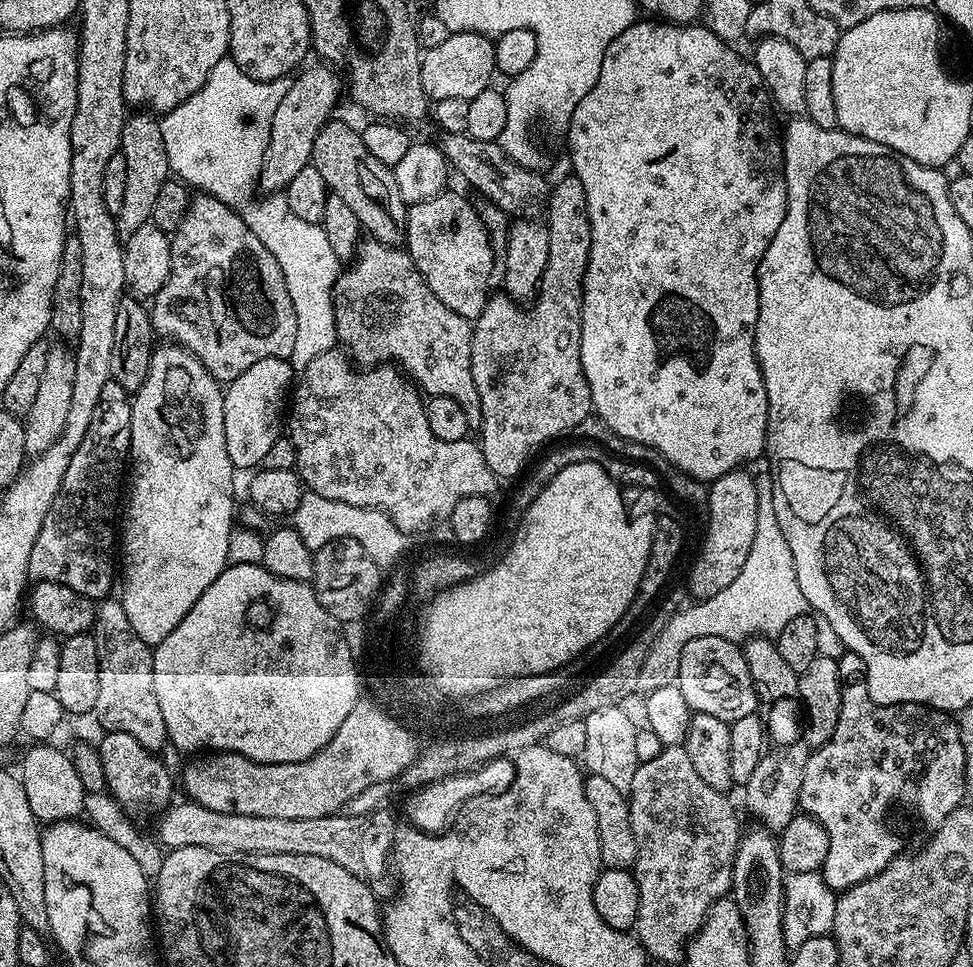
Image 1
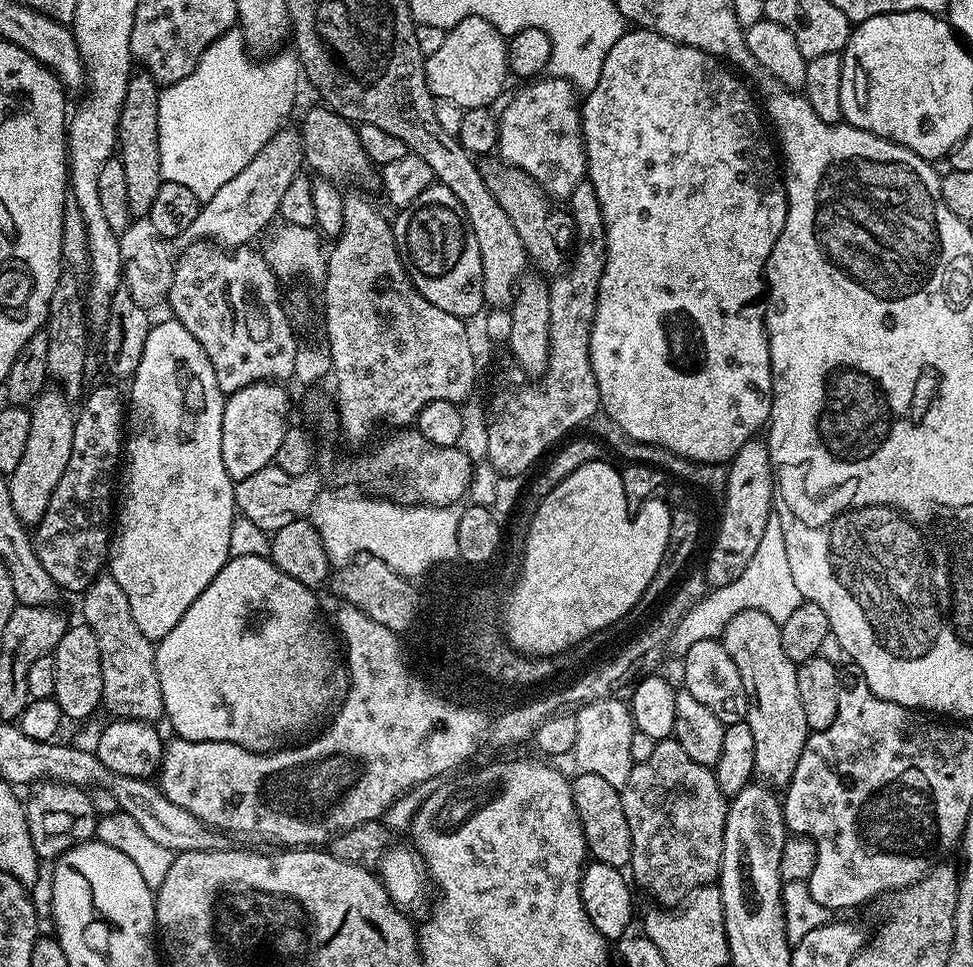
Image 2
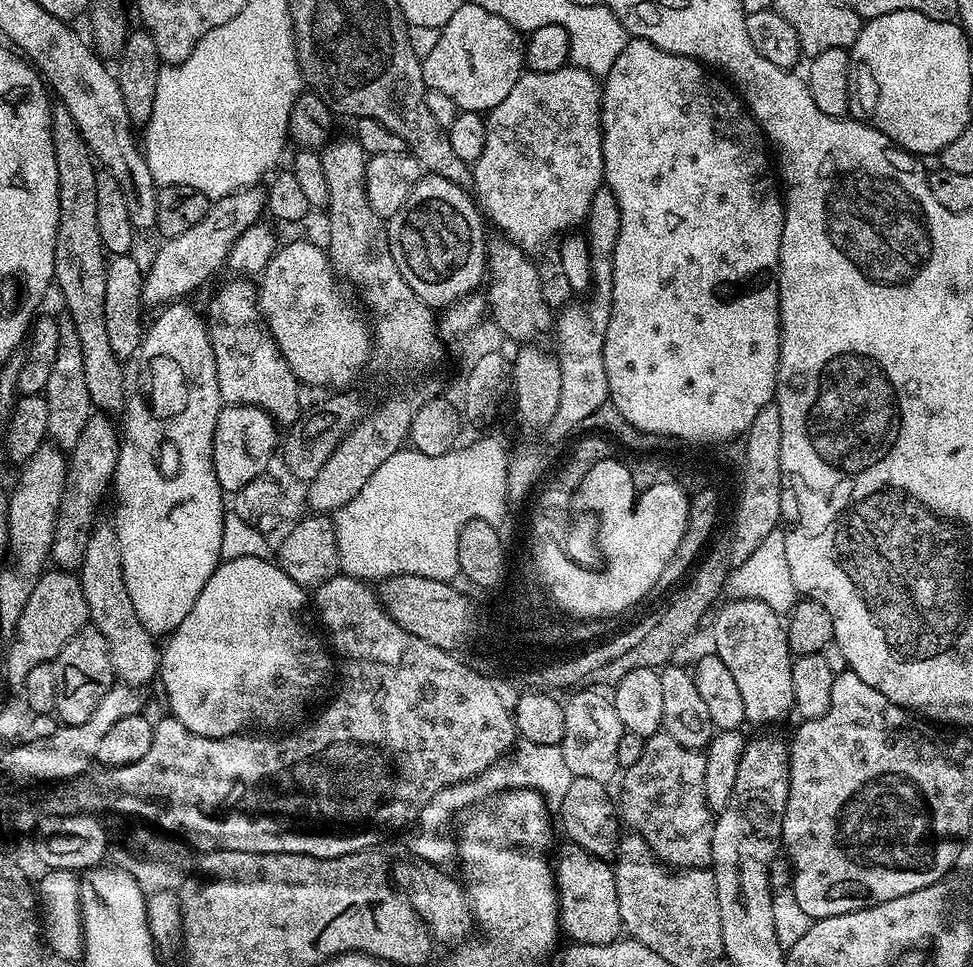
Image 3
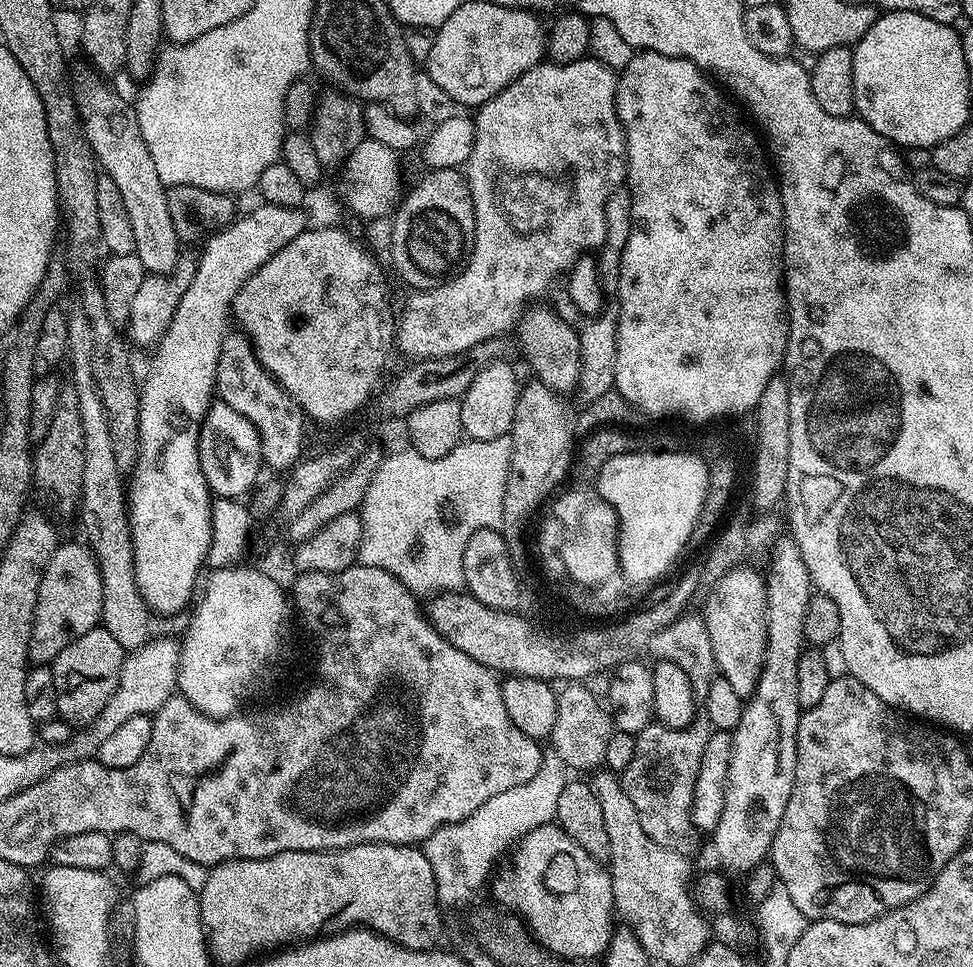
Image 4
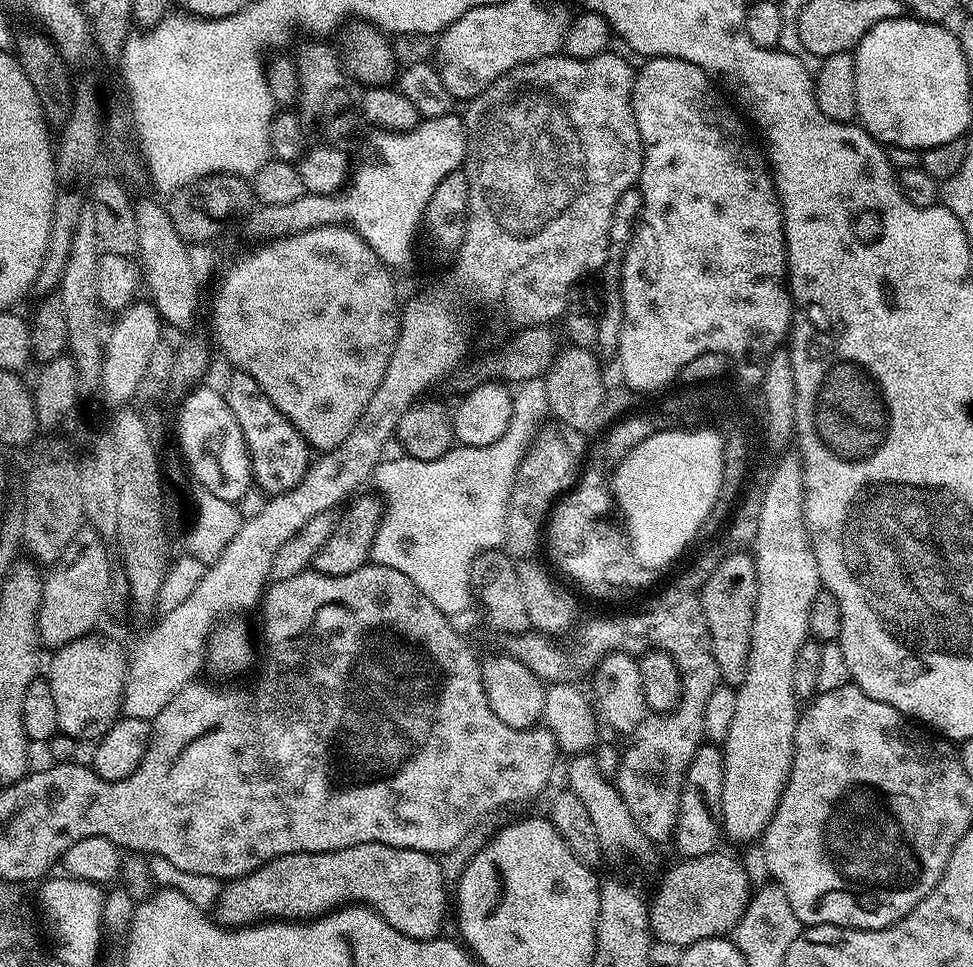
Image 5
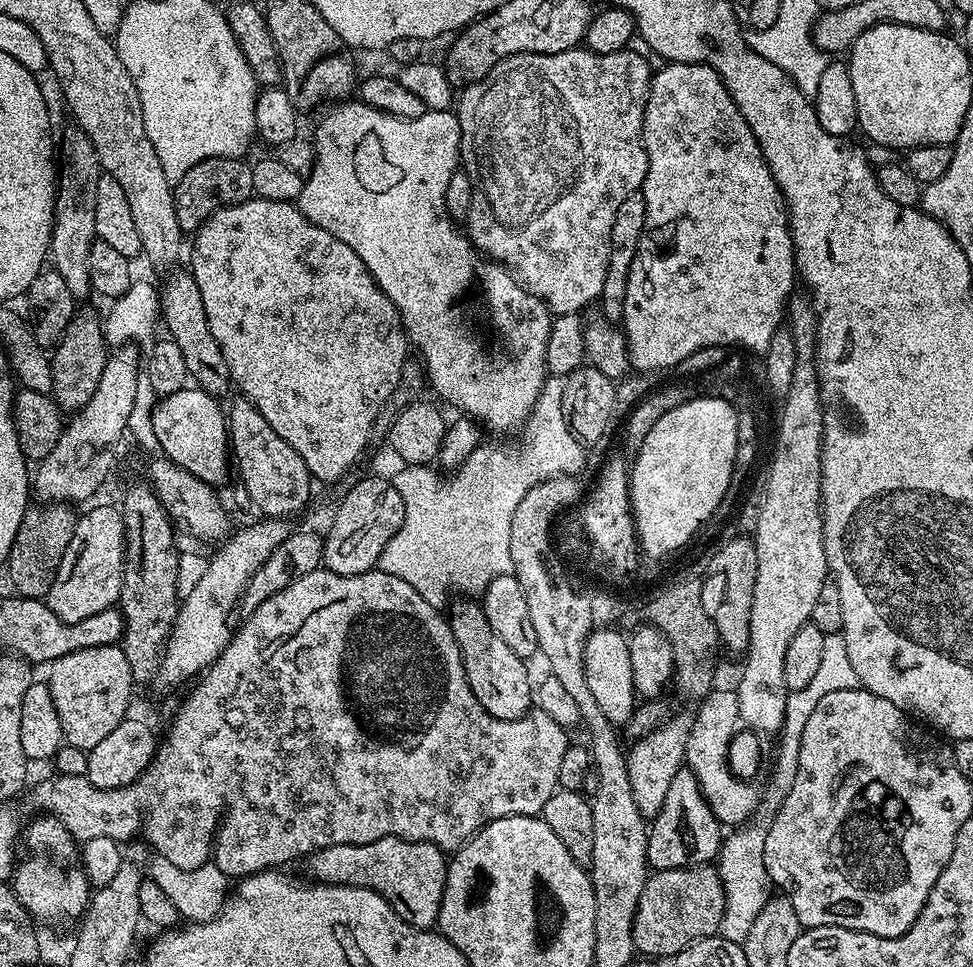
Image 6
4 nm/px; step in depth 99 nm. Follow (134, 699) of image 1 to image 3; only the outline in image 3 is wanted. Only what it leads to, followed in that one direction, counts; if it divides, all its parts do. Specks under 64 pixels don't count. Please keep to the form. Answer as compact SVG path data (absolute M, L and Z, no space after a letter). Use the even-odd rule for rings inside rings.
M100 522L93 527L92 536L86 542L86 554L80 563L78 575L86 594L91 627L97 628L102 638L106 638L110 662L117 677L123 683L133 686L145 686L151 680L153 683L158 676L161 649L146 630L146 626L138 622L138 614L134 614L134 602L130 602L130 594L126 594L126 582L122 578L122 550L118 546L116 530L111 523Z

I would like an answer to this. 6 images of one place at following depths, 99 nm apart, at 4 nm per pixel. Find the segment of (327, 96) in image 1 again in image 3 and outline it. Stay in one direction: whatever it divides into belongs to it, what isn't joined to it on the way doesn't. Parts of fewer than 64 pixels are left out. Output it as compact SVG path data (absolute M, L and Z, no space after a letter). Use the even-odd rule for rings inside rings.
M256 186L243 188L241 192L215 201L206 218L202 218L198 226L190 226L186 234L165 239L164 245L156 248L154 262L144 273L142 298L145 305L160 303L160 306L167 306L188 298L195 288L202 287L220 267L223 269L227 265L234 242L238 242L246 229L257 224L265 212L265 193Z

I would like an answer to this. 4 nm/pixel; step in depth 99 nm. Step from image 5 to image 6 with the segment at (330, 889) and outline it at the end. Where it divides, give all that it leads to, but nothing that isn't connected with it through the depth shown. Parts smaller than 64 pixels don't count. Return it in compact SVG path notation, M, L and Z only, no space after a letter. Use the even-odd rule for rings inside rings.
M397 836L378 838L374 842L365 844L343 844L342 846L330 846L312 853L307 857L306 864L312 871L311 879L322 884L349 884L359 888L374 890L410 926L415 928L437 927L436 919L438 910L442 904L442 894L446 886L446 874L448 873L448 860L445 849L434 846L425 840L403 840Z

